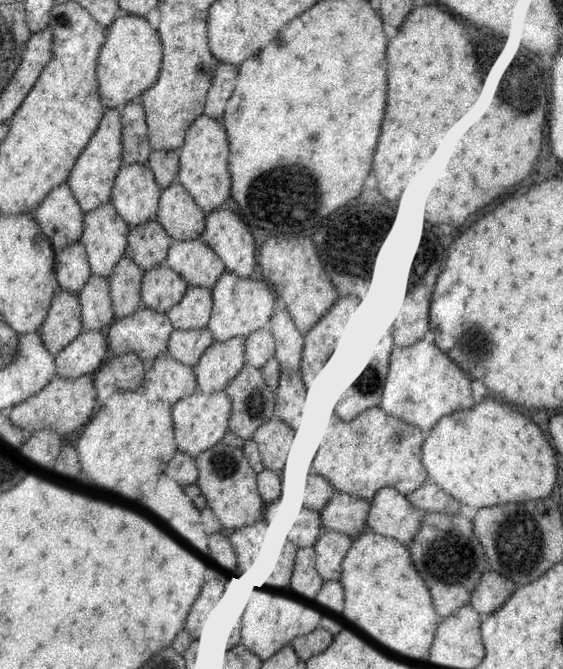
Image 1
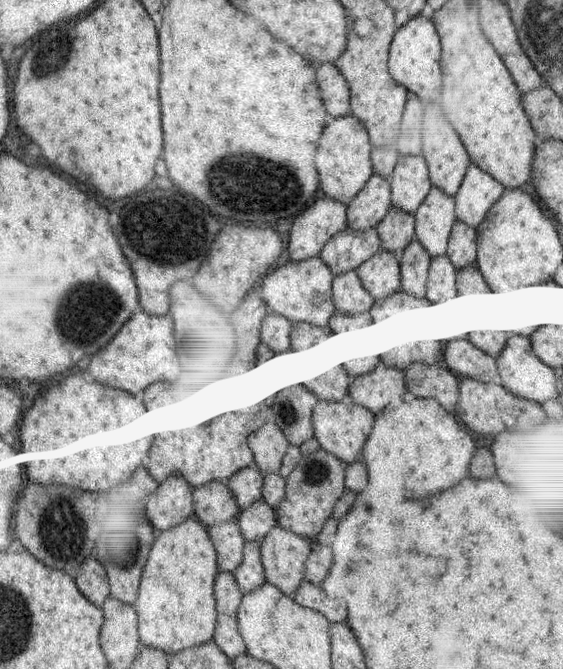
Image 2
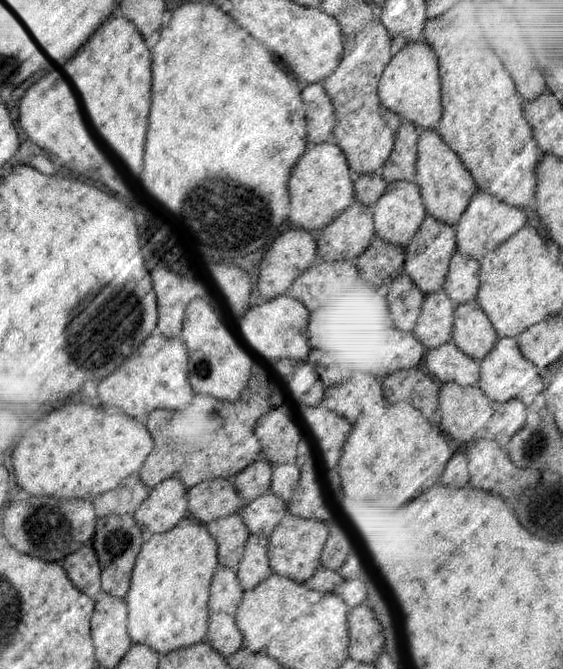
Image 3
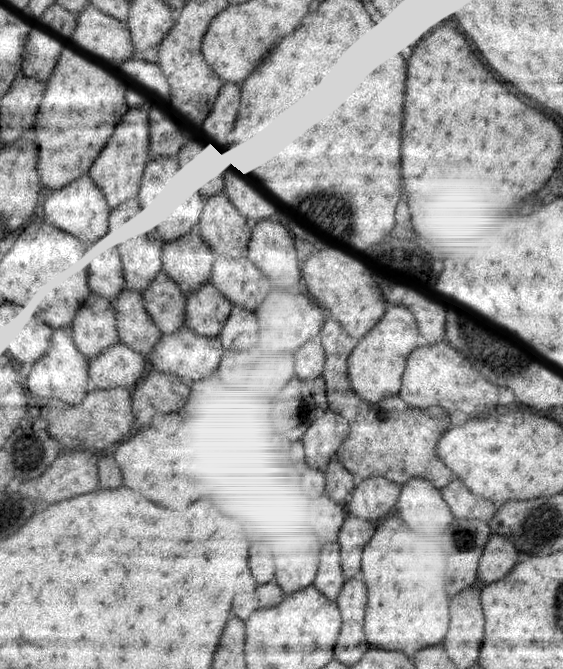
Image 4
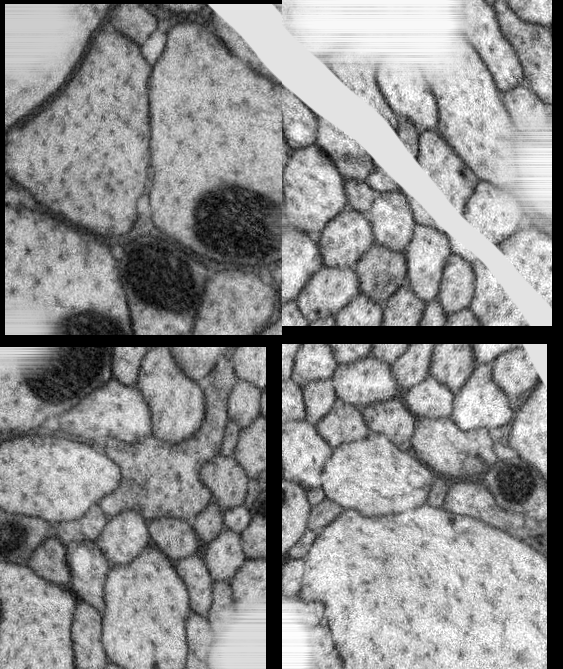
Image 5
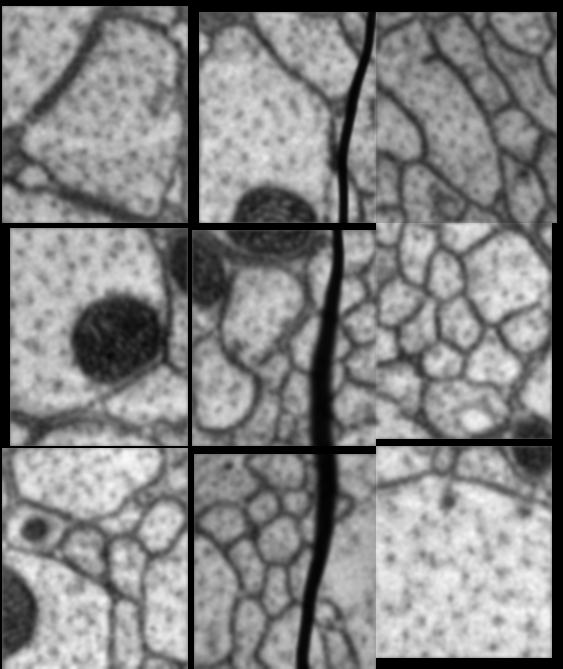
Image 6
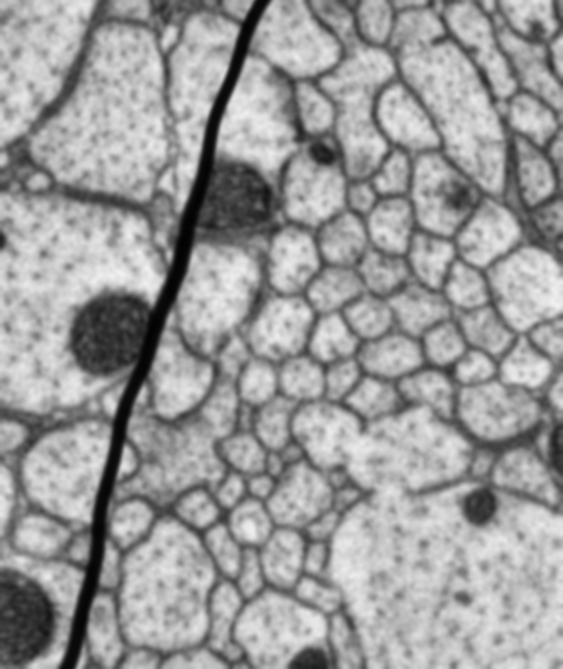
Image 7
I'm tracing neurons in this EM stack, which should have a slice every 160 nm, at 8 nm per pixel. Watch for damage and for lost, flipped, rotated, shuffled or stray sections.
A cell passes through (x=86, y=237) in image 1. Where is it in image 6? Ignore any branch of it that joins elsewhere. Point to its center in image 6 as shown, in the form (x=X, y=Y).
(x=417, y=243)

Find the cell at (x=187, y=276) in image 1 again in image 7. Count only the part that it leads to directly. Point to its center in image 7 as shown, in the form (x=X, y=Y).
(x=335, y=286)

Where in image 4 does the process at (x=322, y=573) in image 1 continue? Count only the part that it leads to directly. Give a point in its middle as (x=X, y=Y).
(x=354, y=533)

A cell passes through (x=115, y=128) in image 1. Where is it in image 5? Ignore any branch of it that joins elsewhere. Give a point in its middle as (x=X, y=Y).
(x=448, y=181)

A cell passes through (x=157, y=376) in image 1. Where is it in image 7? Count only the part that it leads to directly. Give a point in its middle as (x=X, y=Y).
(x=374, y=397)

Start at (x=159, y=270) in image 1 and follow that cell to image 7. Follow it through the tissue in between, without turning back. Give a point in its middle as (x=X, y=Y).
(x=370, y=317)

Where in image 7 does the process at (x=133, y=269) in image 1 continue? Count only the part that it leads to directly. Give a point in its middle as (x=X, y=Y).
(x=418, y=308)

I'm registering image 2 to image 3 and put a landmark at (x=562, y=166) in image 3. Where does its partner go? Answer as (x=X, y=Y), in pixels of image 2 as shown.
(x=546, y=146)

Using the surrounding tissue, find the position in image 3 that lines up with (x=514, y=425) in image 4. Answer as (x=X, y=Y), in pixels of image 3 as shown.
(x=75, y=424)

